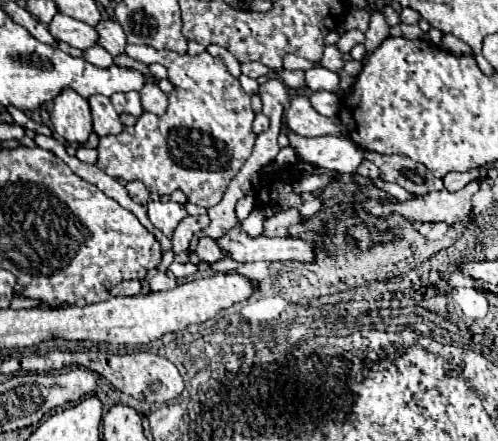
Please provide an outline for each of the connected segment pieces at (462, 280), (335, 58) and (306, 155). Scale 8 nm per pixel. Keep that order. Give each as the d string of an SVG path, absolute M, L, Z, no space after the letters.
M454 272L450 275L448 283L453 288L458 287L473 287L482 288L482 282L480 280L474 280L470 276L464 276L462 272Z
M326 46L324 48L324 56L320 60L322 68L328 68L332 72L340 72L344 68L344 60L342 60L342 53L338 52L336 46Z
M290 134L290 146L296 150L296 154L320 168L336 170L340 174L354 174L358 166L364 162L362 150L350 142L350 138L340 136L320 136L320 138L304 138L298 134Z

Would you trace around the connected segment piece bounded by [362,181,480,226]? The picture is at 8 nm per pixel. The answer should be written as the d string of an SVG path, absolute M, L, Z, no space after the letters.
M472 181L466 184L458 192L430 192L426 196L406 200L406 202L394 202L394 204L380 204L374 200L366 200L362 208L374 216L388 216L392 212L404 214L406 218L414 222L446 222L456 224L464 222L470 216L470 198L479 191L480 182Z

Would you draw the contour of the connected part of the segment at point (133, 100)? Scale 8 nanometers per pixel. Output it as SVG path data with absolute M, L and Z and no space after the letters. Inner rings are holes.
M116 92L110 96L114 108L118 114L126 112L126 114L132 114L132 116L142 116L144 110L142 110L142 104L140 104L140 94L138 92Z

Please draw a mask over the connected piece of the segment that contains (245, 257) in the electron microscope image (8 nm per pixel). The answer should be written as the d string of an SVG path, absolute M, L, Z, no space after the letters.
M240 226L230 228L222 238L216 240L220 250L236 262L258 262L258 260L300 260L312 262L312 244L294 238L266 238L248 236Z

